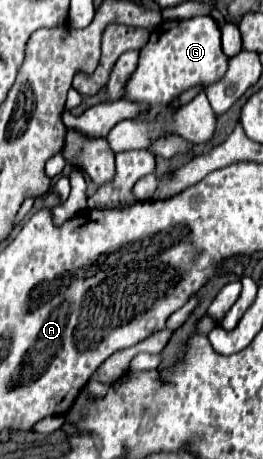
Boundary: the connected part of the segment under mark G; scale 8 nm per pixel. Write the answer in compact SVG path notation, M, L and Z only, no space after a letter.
M197 16L177 22L163 22L143 46L137 70L129 76L125 86L125 100L143 102L149 106L147 112L139 114L139 120L171 118L179 108L171 106L183 92L193 86L207 90L211 84L221 80L227 72L229 58L221 48L221 30L211 16Z

